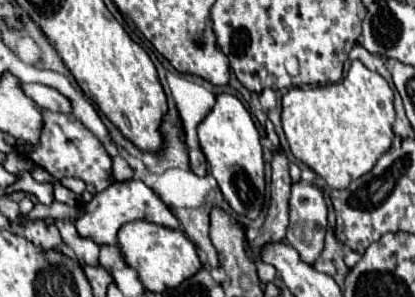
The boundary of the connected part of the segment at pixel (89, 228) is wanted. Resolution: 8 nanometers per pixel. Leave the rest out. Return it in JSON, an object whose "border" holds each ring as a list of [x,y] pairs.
{"border":[[[127,180],[127,182],[111,184],[105,190],[93,194],[91,202],[85,202],[81,206],[83,206],[83,214],[73,220],[77,234],[81,238],[93,240],[99,246],[103,246],[103,244],[117,246],[119,228],[127,222],[133,222],[133,220],[147,220],[147,222],[161,224],[167,228],[179,228],[179,220],[175,218],[171,208],[165,202],[161,202],[161,198],[141,180]]]}

